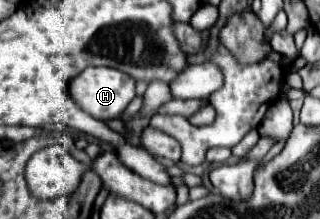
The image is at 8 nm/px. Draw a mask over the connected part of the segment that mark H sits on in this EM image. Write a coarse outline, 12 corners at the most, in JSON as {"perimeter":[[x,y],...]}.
{"perimeter":[[87,67],[69,83],[81,111],[119,117],[135,81],[117,69]]}

